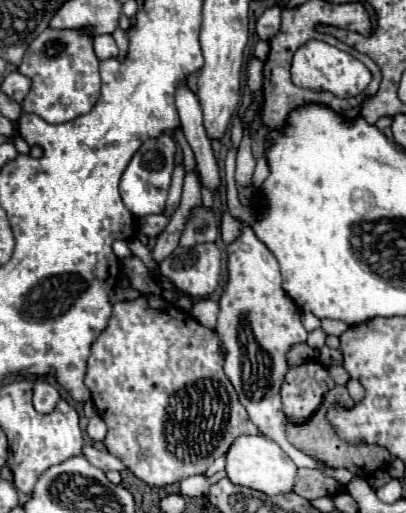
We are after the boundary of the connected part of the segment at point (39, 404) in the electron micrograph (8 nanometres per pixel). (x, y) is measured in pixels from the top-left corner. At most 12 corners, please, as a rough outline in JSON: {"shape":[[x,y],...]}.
{"shape":[[46,380],[34,382],[34,408],[52,412],[60,394]]}

